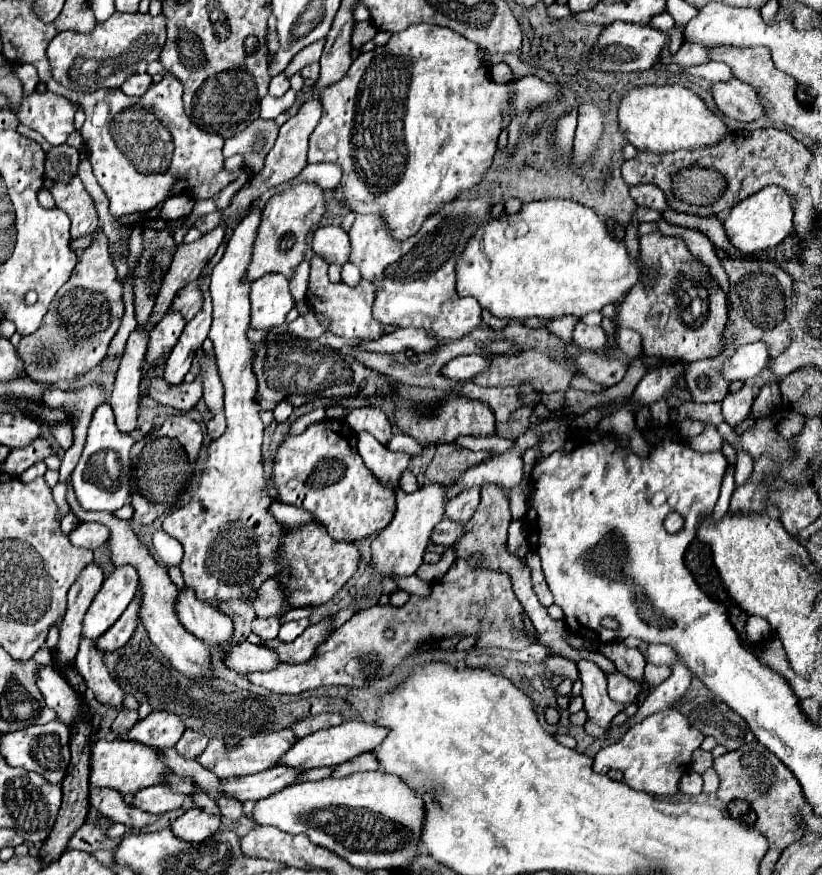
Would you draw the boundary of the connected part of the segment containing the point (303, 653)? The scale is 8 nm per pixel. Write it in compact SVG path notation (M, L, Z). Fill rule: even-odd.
M324 619L316 625L310 625L300 637L296 637L290 643L282 643L280 639L274 639L274 641L262 641L262 645L276 651L278 659L282 663L302 663L302 661L310 659L314 649L322 641L326 641L326 637L332 633L332 631L328 631L328 621L330 619Z

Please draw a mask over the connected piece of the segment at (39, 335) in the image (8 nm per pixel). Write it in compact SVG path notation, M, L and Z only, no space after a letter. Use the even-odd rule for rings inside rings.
M98 231L92 247L84 251L68 283L54 295L42 327L32 335L22 337L16 347L28 377L42 383L58 383L62 379L76 379L96 367L104 359L106 349L120 327L122 313L122 281L110 259L108 239Z

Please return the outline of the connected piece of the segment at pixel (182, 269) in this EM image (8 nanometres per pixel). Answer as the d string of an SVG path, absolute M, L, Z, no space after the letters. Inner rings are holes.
M216 227L210 233L206 233L202 239L198 239L190 245L182 243L176 249L170 271L166 273L164 283L160 287L158 303L154 303L154 315L150 315L152 323L158 323L158 319L162 319L162 315L172 305L172 299L178 293L178 289L182 289L186 283L198 279L200 271L210 261L210 257L216 253L218 245L222 243L224 233L226 233L224 227Z

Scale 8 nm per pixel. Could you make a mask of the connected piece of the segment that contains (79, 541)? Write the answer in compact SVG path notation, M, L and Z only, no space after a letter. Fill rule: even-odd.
M80 523L68 537L70 543L76 547L98 549L108 541L108 527L102 523Z

